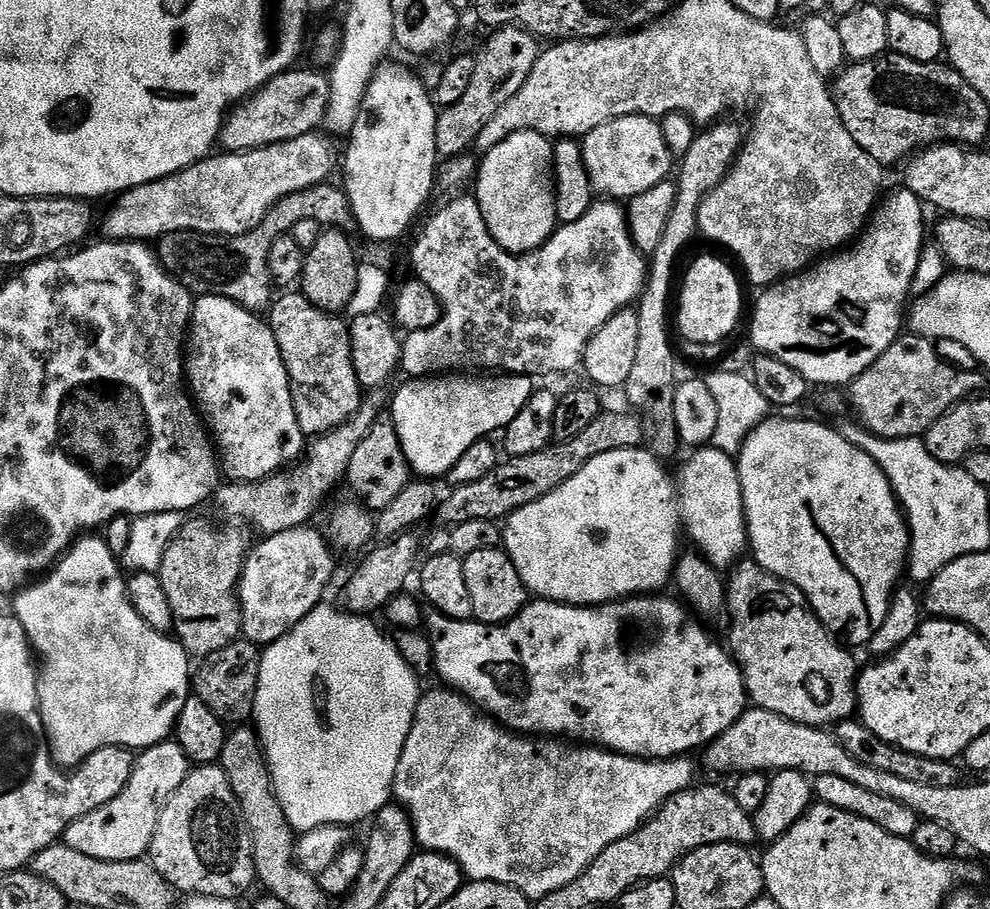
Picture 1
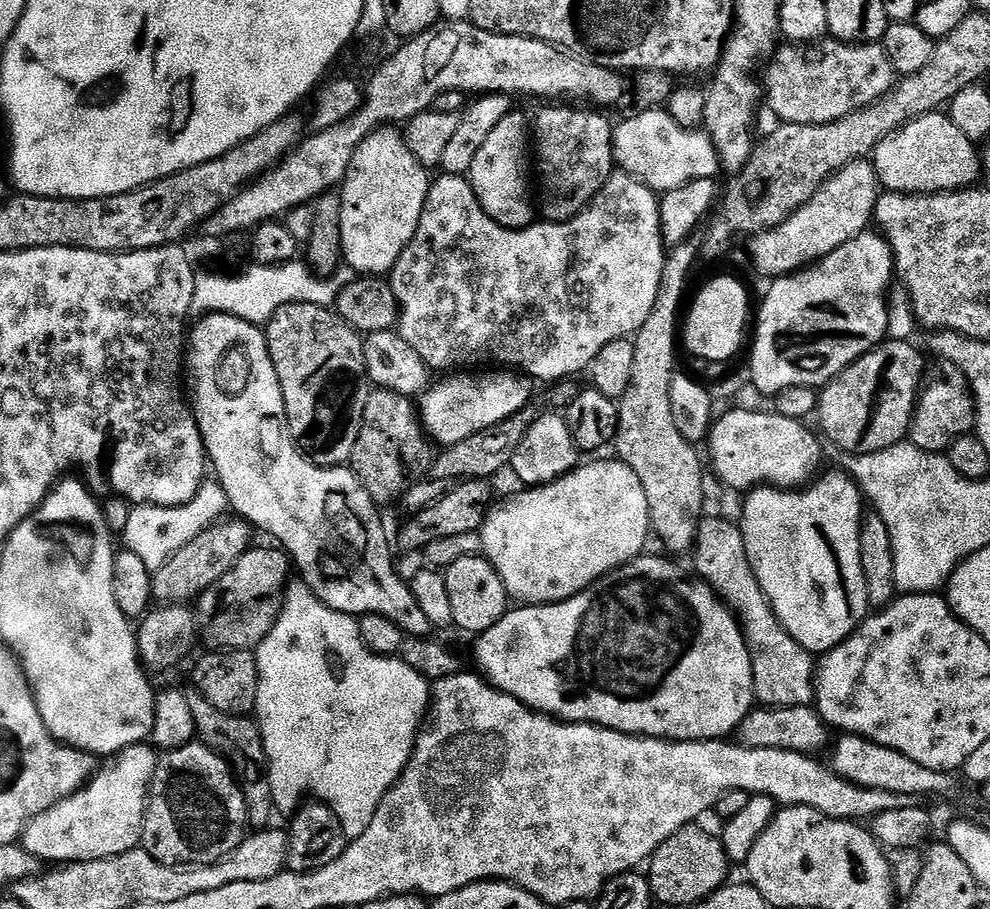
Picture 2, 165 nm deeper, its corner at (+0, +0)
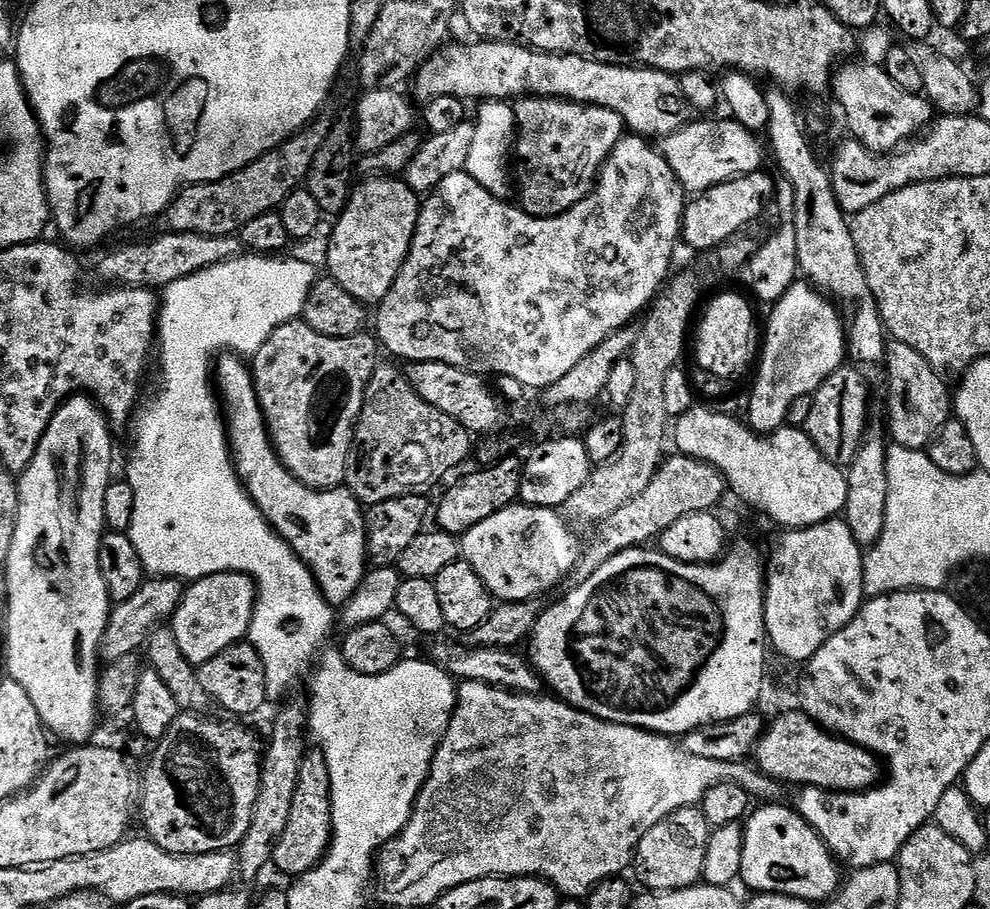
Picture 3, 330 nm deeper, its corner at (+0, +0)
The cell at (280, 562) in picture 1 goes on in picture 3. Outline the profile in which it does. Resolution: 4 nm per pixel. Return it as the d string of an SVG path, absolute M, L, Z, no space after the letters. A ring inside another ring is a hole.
M241 572L210 574L185 587L184 597L172 615L170 627L182 654L194 665L210 662L214 654L241 643L247 637L256 605L256 581Z

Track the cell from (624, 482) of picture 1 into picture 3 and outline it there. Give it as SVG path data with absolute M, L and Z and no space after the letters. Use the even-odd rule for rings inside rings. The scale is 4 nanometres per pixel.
M515 503L510 508L504 508L498 514L494 514L490 518L486 518L486 522L478 522L478 526L474 526L468 532L465 532L462 537L462 556L463 559L468 561L468 564L475 572L480 575L482 582L488 588L488 591L492 593L493 597L497 601L503 602L506 600L536 600L540 598L543 592L548 592L551 588L556 588L560 584L560 579L567 577L571 573L572 569L575 568L578 561L580 561L580 553L582 551L582 540L579 540L572 532L573 529L570 527L567 520L564 519L563 515L555 508L531 508L529 504Z

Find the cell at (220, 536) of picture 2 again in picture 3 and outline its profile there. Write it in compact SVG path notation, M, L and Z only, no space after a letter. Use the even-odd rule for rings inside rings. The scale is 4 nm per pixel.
M170 576L145 579L144 585L126 602L115 605L108 613L108 625L100 643L100 654L105 661L135 656L145 647L146 637L165 622L171 621L181 598L184 597L185 581Z

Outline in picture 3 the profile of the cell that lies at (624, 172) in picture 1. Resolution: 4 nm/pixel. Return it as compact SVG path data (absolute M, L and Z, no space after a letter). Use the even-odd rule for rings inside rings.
M700 118L689 122L659 141L658 150L666 162L670 162L676 181L684 187L685 193L699 194L736 176L758 172L765 167L766 148L760 145L761 137L757 133L743 128L733 118L720 121L712 119L716 118Z

